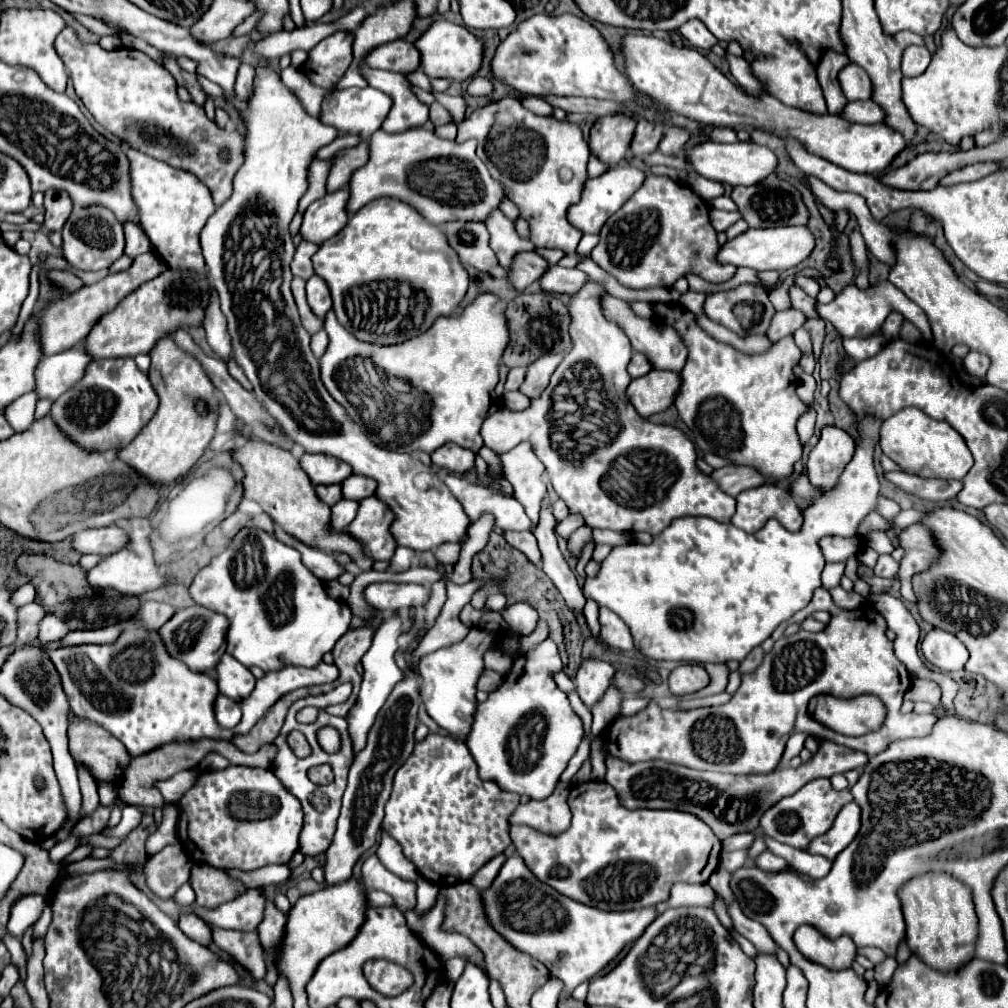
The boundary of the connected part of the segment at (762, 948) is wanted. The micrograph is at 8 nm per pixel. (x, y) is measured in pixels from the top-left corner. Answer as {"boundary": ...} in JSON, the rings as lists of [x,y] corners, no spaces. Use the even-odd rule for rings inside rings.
{"boundary":[[[737,901],[729,907],[729,915],[731,915],[733,923],[735,923],[735,931],[741,933],[743,937],[747,937],[747,939],[757,947],[759,953],[773,953],[773,955],[777,953],[777,945],[775,945],[775,941],[769,937],[767,929],[765,929],[761,923],[751,921],[749,917],[745,917],[745,915],[741,913]]]}

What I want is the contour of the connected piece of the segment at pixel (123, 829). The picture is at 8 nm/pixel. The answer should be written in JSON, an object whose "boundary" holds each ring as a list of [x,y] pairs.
{"boundary":[[[127,805],[127,807],[122,809],[121,823],[115,829],[103,833],[103,835],[107,835],[107,837],[127,837],[133,829],[139,827],[141,819],[143,819],[143,811],[139,807]]]}

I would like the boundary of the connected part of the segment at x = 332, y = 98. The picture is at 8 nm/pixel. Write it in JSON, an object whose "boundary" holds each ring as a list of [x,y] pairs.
{"boundary":[[[365,87],[365,89],[343,89],[343,91],[333,91],[325,97],[323,101],[323,111],[321,111],[321,121],[325,121],[327,125],[337,127],[343,133],[357,133],[363,139],[369,139],[383,123],[383,119],[387,117],[389,109],[391,109],[393,101],[389,101],[389,97],[385,93],[381,93],[379,89],[373,87]]]}

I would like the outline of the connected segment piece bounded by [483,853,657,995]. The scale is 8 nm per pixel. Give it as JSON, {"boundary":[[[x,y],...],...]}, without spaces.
{"boundary":[[[517,853],[505,861],[493,885],[483,891],[483,903],[493,929],[497,929],[515,949],[541,961],[553,977],[561,979],[565,983],[563,995],[571,995],[579,983],[591,981],[625,945],[637,941],[657,917],[655,907],[615,913],[577,903],[541,883]]]}

